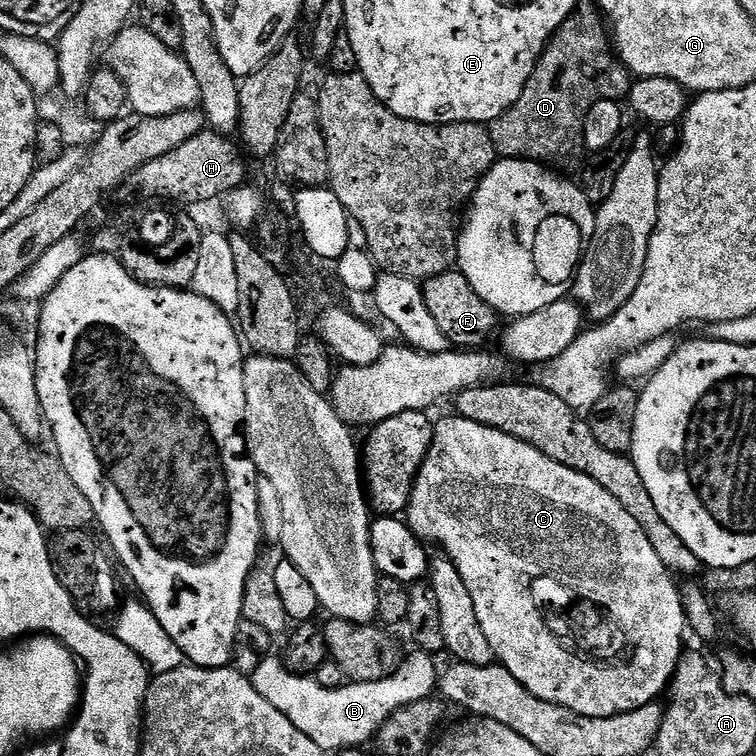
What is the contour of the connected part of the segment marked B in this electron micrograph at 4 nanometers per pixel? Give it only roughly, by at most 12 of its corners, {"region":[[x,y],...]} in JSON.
{"region":[[419,650],[393,676],[326,690],[279,659],[250,672],[321,753],[373,739],[437,691]]}

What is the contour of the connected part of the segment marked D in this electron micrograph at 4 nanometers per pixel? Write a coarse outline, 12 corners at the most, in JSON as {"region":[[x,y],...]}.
{"region":[[581,3],[490,131],[497,157],[560,174],[584,119],[634,83]]}

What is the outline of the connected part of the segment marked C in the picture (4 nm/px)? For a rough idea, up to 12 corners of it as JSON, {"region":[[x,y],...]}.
{"region":[[449,414],[406,523],[499,667],[653,703],[681,589],[585,472]]}

